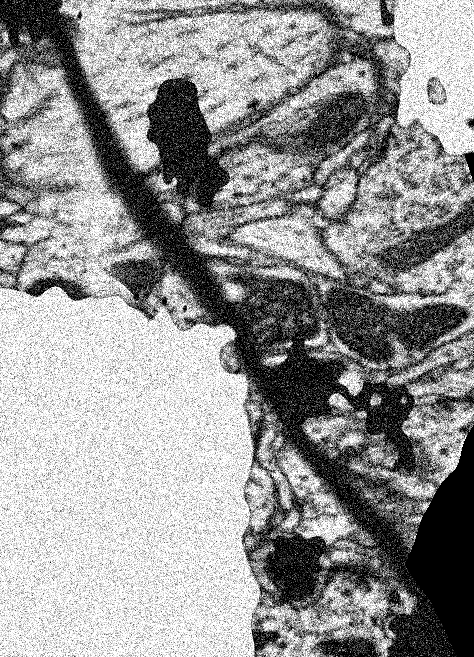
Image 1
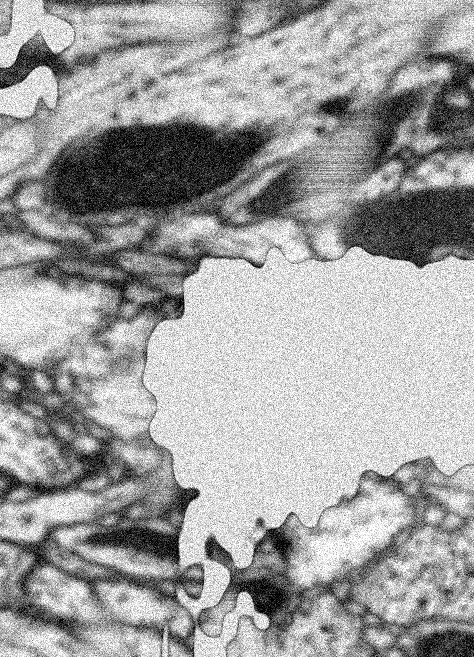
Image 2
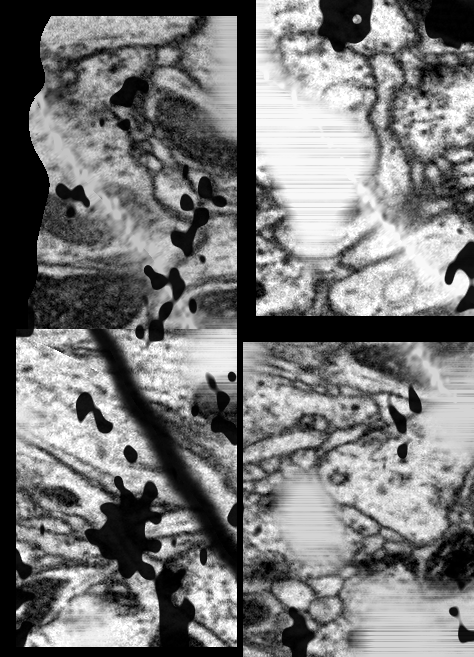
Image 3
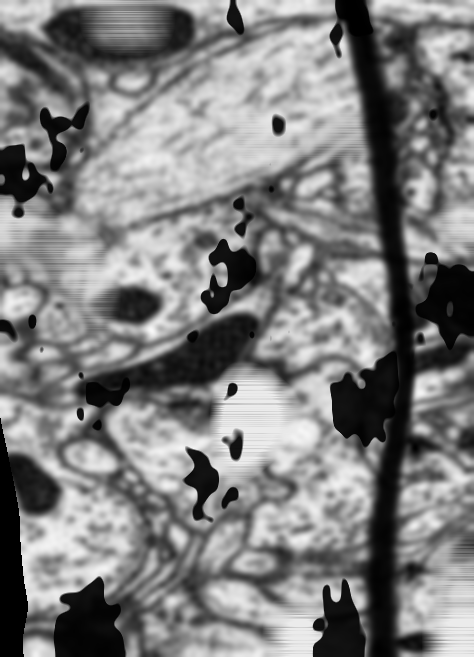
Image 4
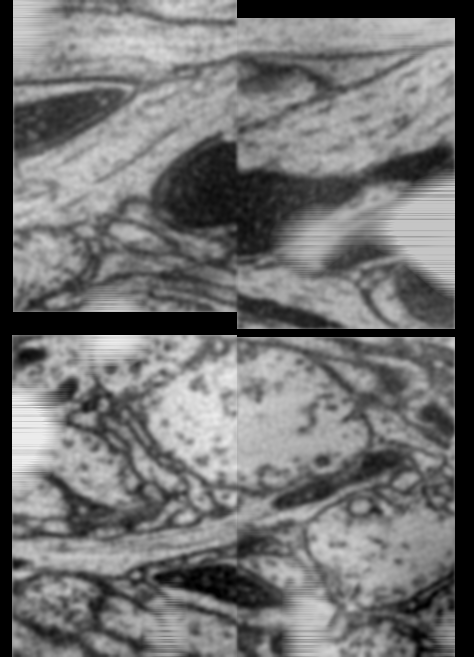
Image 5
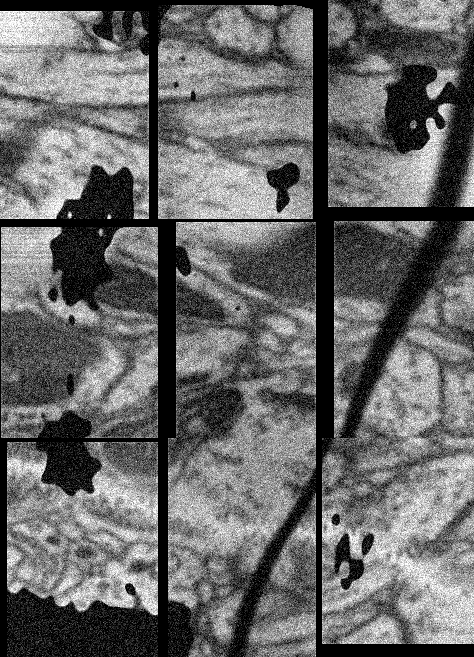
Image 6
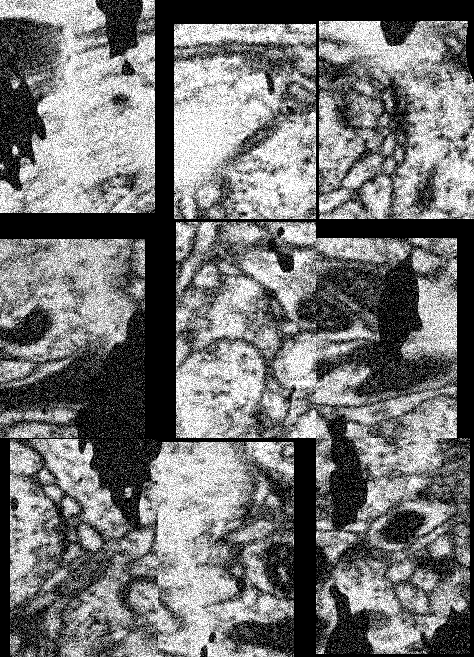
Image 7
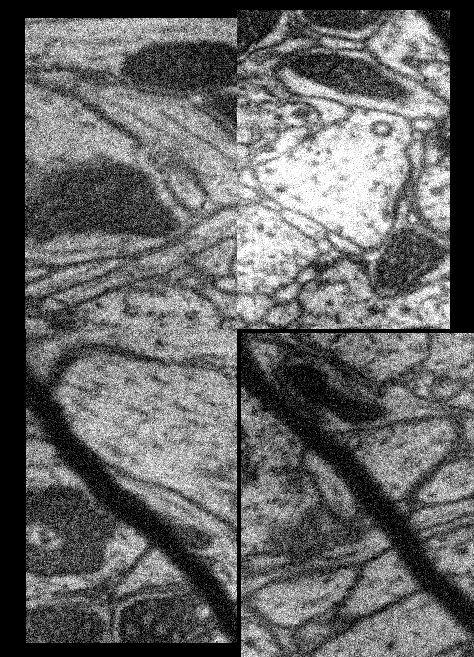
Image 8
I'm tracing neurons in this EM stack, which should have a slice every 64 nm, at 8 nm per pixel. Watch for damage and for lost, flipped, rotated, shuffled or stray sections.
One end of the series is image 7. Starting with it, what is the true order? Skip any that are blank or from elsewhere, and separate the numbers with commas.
7, 4, 1, 3, 8, 6, 2, 5

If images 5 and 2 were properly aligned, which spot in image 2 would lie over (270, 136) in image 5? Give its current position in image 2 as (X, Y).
(195, 82)

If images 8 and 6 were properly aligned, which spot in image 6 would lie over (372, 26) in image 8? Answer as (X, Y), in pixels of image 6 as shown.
(176, 472)

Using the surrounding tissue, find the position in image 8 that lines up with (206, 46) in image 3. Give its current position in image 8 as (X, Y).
(82, 399)

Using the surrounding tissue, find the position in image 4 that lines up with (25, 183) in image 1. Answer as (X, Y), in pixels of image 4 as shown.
(113, 219)

